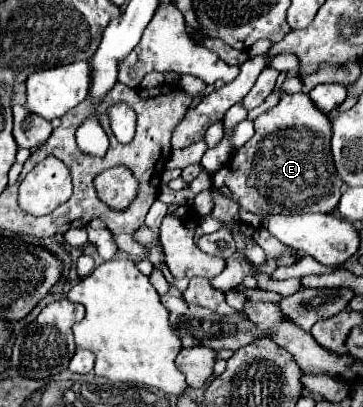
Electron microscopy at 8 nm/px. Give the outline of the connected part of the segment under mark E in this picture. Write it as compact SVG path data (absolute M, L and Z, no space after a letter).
M283 94L279 104L269 112L255 118L255 136L235 150L235 154L213 174L213 186L237 200L241 222L253 228L263 226L265 214L301 214L301 212L333 212L339 204L343 182L335 170L331 156L331 120L323 114L307 94Z

